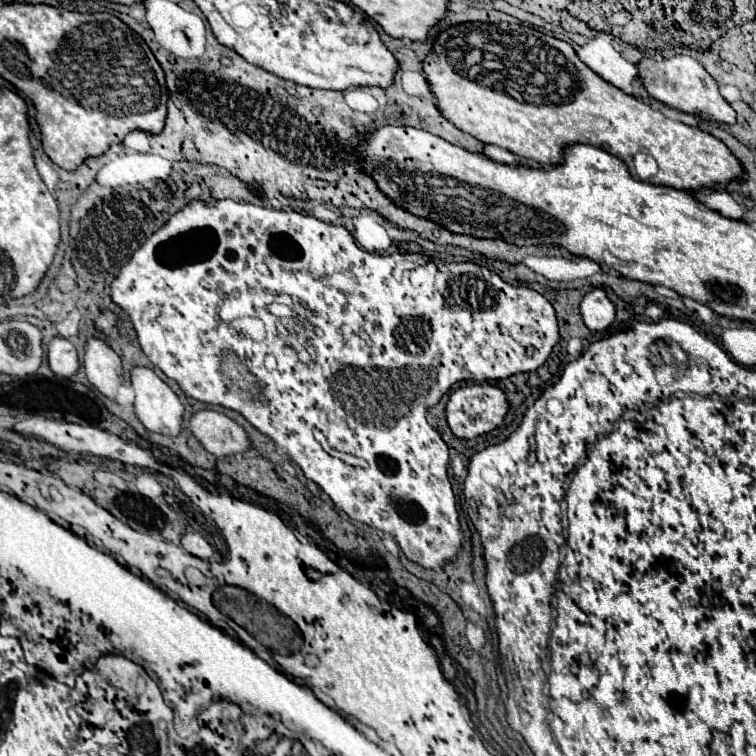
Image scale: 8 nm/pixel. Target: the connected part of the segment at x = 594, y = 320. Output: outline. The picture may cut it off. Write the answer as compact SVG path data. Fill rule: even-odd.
M595 288L587 292L579 308L581 308L583 322L591 330L605 330L615 320L615 306L607 298L603 288Z

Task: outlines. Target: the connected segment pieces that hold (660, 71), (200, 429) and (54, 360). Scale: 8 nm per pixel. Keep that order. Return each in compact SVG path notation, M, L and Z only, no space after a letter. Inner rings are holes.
M673 56L673 58L665 58L665 60L643 58L639 62L639 76L641 76L649 96L653 96L655 100L659 100L671 108L677 108L687 114L695 114L701 120L713 120L713 122L725 122L725 124L735 124L735 120L737 120L735 110L721 96L717 80L691 56Z
M199 410L189 420L193 436L203 444L213 456L237 454L249 448L249 438L245 430L215 410Z
M59 336L49 342L47 358L49 358L51 370L57 376L63 376L63 378L71 378L77 372L77 368L79 368L75 346L69 340L59 338Z

